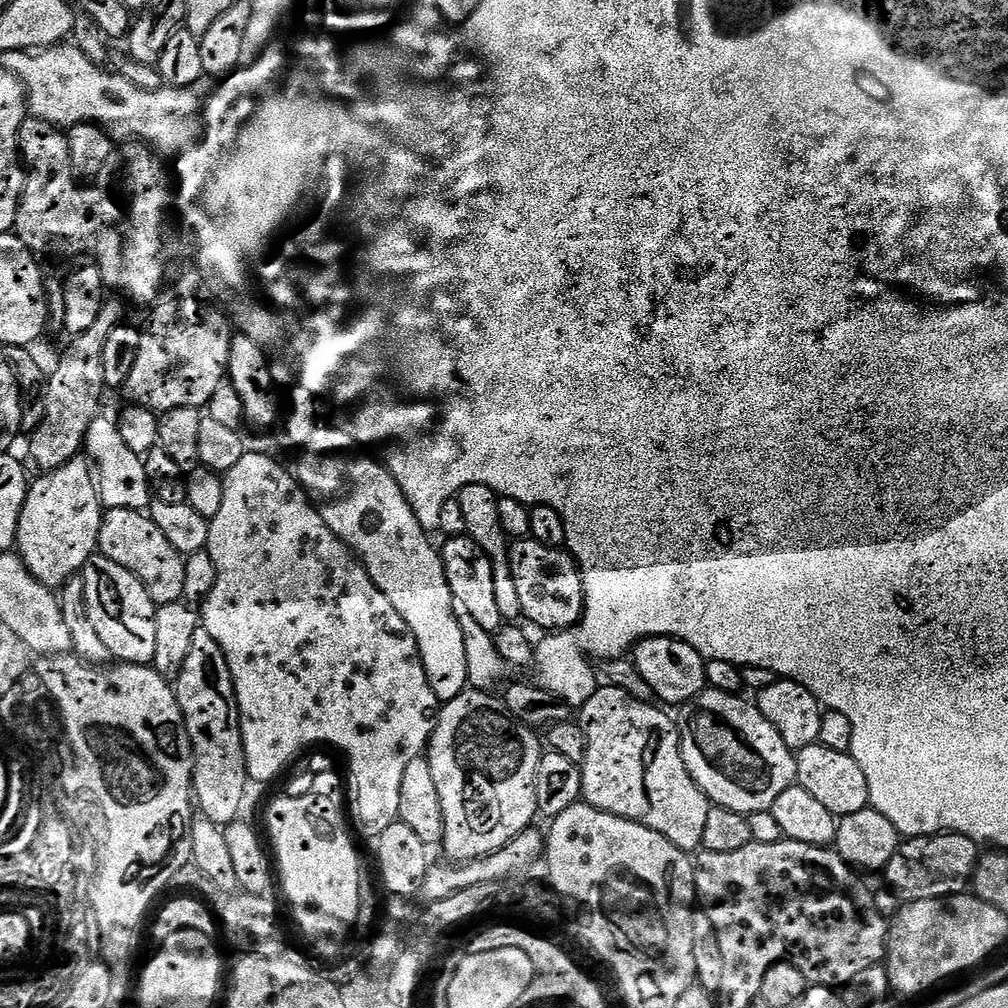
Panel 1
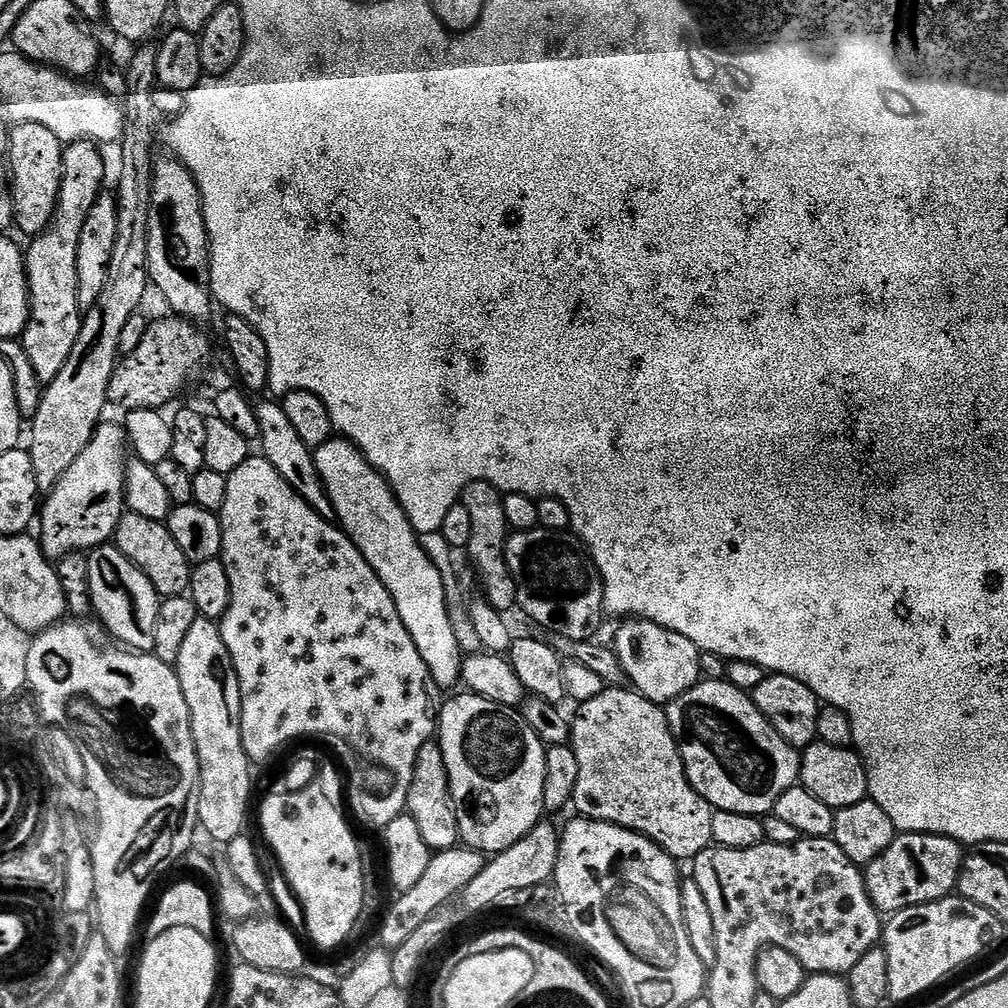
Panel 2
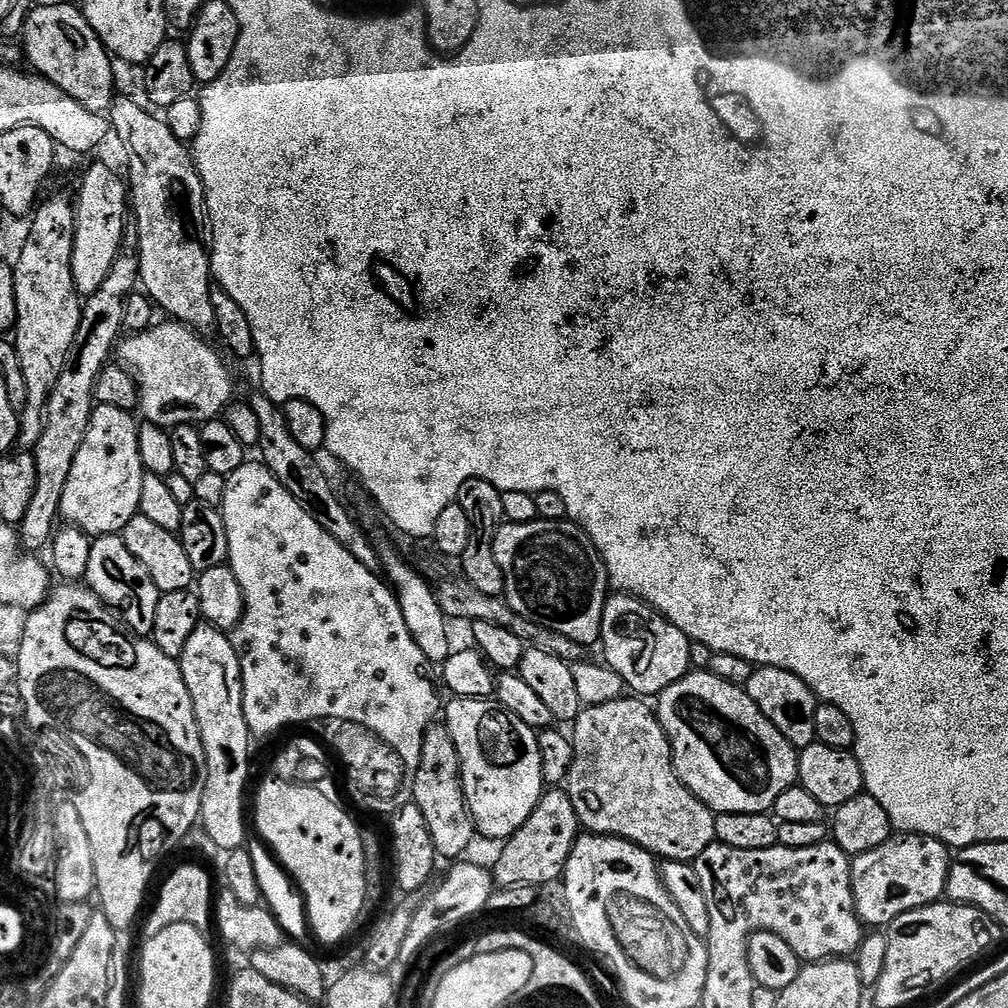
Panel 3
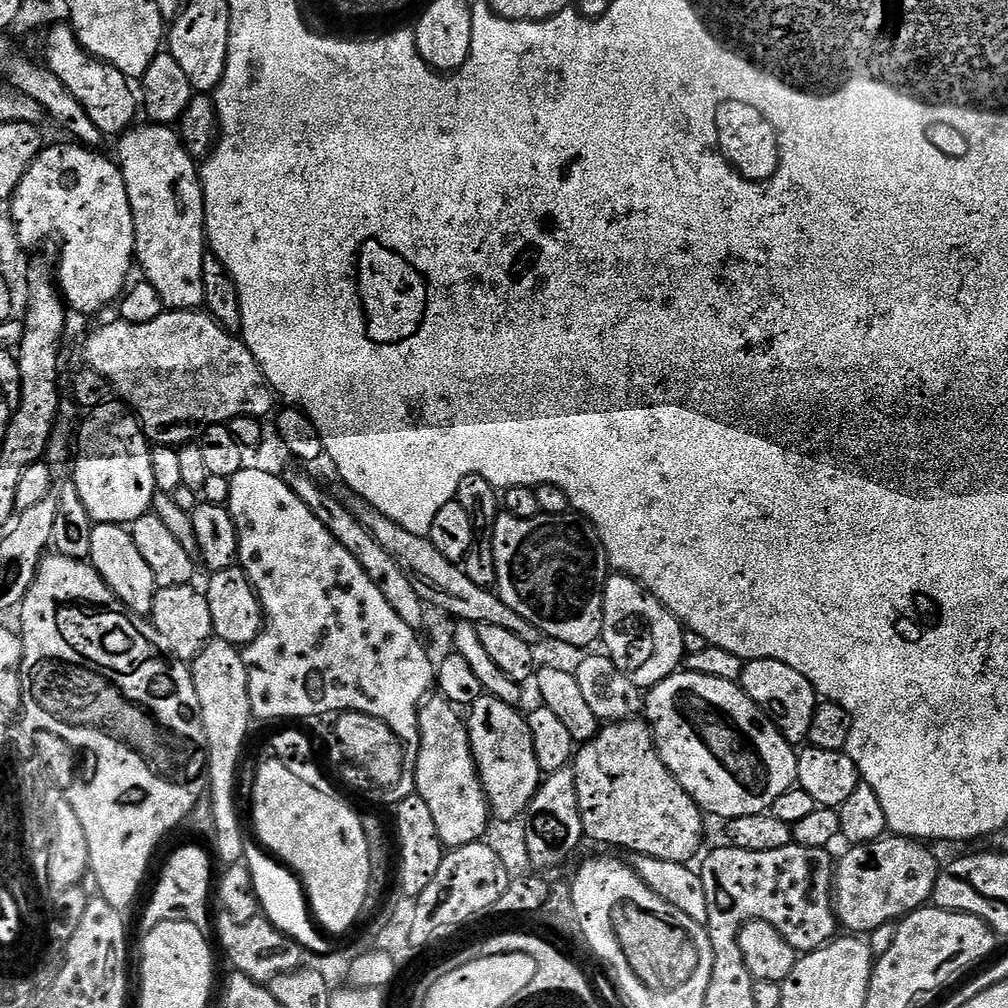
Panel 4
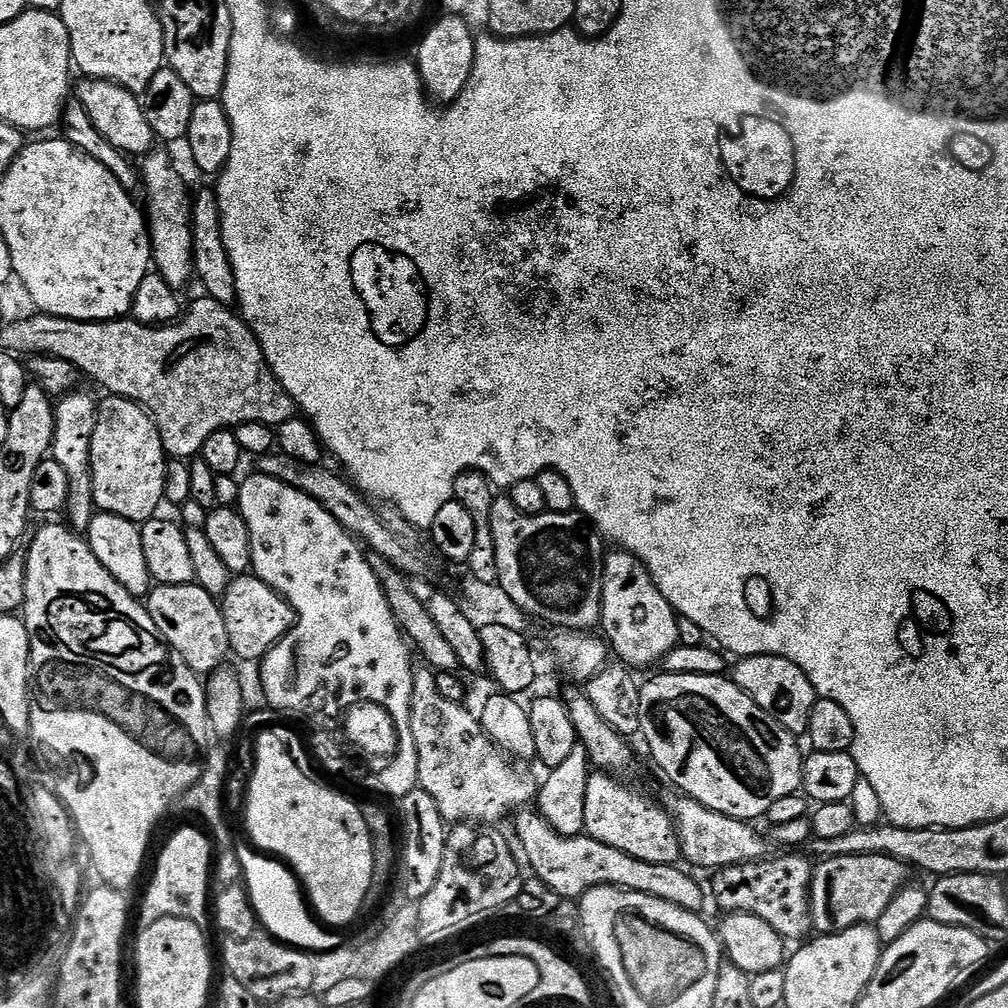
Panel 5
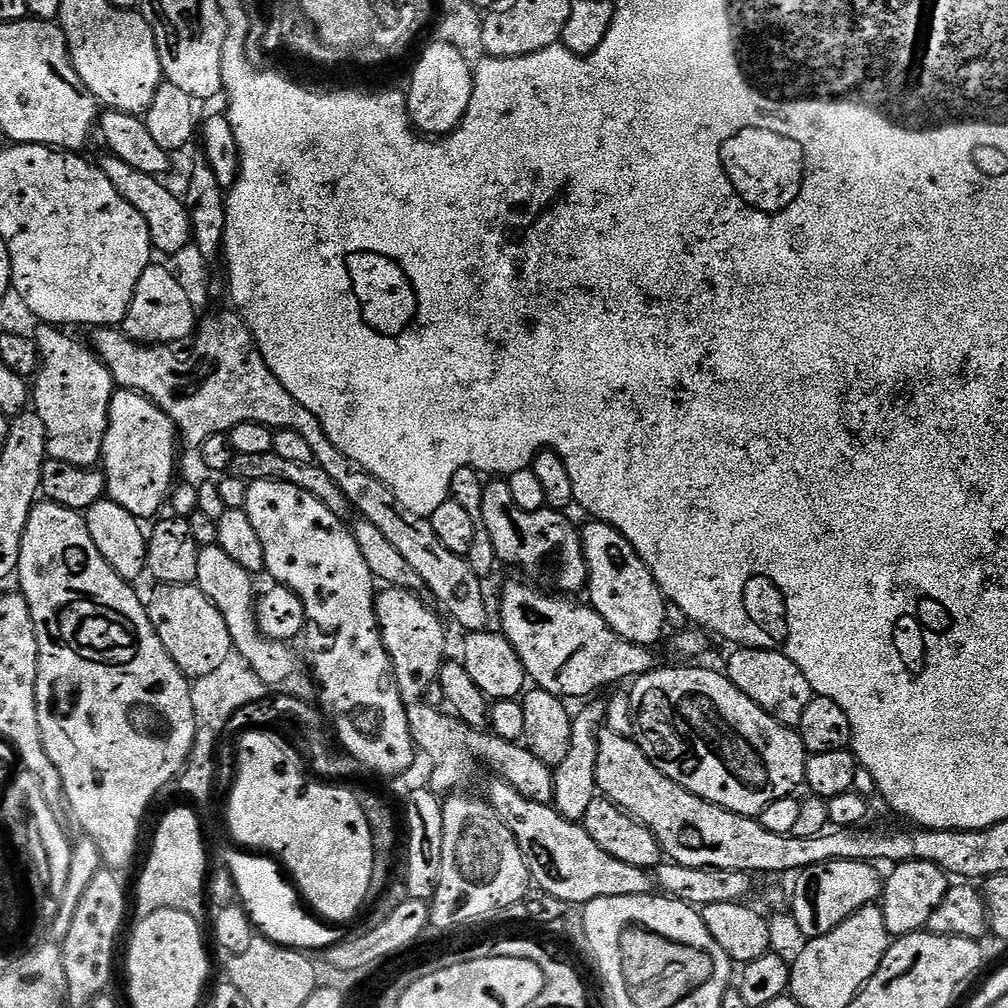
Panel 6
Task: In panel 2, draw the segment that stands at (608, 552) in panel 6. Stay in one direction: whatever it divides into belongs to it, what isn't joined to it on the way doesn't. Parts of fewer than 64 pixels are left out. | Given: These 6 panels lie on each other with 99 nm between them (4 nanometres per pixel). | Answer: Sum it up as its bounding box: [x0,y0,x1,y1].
[614,618,700,706]

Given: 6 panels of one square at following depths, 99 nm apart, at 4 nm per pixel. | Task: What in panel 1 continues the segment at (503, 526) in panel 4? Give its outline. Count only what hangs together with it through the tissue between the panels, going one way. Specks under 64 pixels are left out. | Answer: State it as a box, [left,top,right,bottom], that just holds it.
[511,538,584,630]

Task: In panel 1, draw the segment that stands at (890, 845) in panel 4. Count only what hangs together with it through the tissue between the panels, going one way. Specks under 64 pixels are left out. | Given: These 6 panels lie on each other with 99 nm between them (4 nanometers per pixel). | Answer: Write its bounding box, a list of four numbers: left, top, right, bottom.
[882,832,982,901]

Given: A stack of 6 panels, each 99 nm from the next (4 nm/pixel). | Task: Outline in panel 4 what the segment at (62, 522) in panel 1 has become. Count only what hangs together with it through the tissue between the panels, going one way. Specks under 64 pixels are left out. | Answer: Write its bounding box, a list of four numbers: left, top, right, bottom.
[70,402,158,526]

